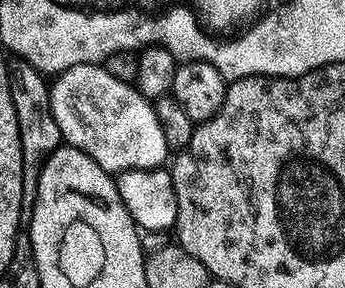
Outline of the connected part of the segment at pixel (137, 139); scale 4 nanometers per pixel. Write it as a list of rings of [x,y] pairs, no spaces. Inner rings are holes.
[[[101,64],[74,65],[71,69],[59,72],[51,82],[50,100],[53,117],[60,126],[63,142],[67,146],[88,153],[105,171],[117,175],[121,171],[131,171],[136,168],[162,167],[167,162],[170,148],[164,140],[164,133],[153,104],[143,97],[132,83],[116,79]]]

